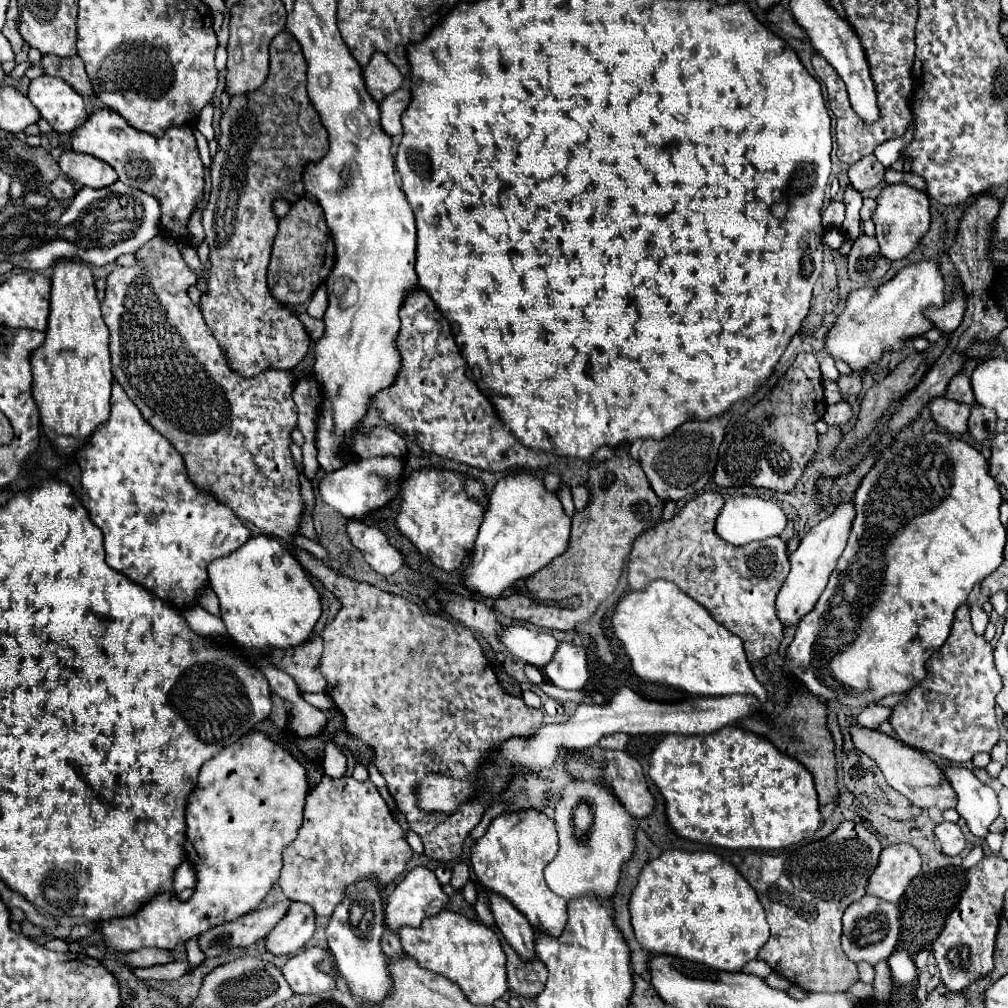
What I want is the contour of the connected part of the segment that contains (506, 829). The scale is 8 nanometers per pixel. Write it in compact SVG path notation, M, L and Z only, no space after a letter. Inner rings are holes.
M534 809L520 815L502 813L490 823L486 835L472 847L472 869L482 887L508 899L534 929L546 933L548 937L562 935L568 921L566 901L552 893L544 881L544 867L554 859L556 849L558 839L554 821L544 813L536 813Z

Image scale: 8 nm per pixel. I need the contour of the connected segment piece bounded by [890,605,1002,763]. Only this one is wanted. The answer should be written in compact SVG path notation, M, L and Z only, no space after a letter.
M962 605L956 611L950 637L940 647L940 651L934 653L934 657L930 657L930 661L926 663L926 669L928 669L928 677L918 685L918 689L912 689L906 695L906 699L894 707L890 723L894 725L898 739L918 751L934 753L952 763L970 761L972 755L980 751L990 753L994 743L1000 739L996 713L994 713L994 705L996 705L994 697L1002 689L1002 679L998 671L994 669L994 655L992 655L990 643L986 643L984 637L976 635L970 625L968 605Z

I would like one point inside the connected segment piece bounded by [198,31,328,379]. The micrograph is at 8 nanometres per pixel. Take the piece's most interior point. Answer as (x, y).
(266, 138)

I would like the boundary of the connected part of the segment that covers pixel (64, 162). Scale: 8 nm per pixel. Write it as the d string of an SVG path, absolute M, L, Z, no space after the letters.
M66 151L60 155L58 165L68 179L86 187L108 187L118 179L118 175L114 173L114 169L110 169L110 165L92 155Z

